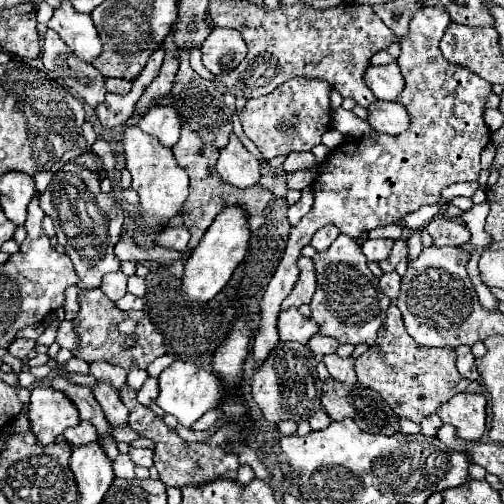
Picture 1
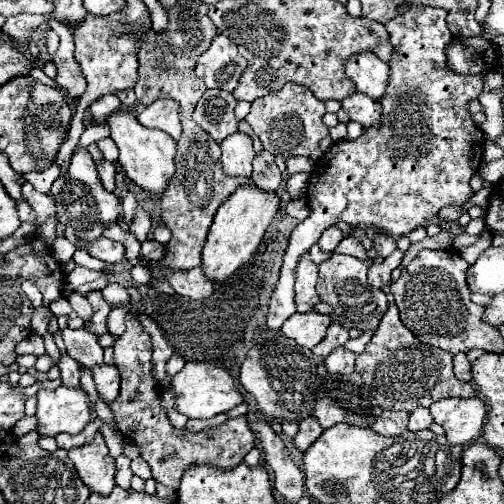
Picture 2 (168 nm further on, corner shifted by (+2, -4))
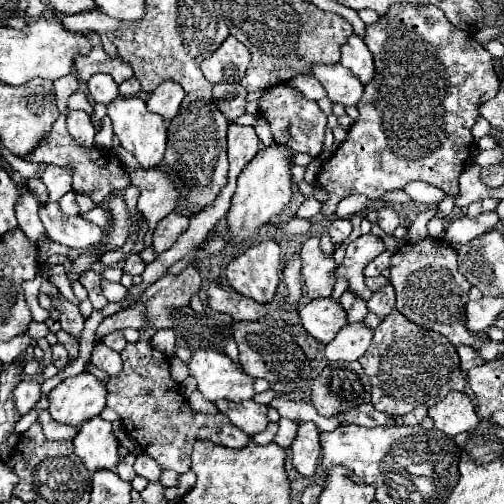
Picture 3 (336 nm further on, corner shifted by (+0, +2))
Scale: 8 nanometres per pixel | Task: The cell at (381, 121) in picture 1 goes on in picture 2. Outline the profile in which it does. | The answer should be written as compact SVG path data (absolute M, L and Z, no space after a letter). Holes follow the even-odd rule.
M354 93L342 101L342 107L348 111L352 121L358 121L362 127L372 127L382 119L382 105L380 101L368 99L362 93Z

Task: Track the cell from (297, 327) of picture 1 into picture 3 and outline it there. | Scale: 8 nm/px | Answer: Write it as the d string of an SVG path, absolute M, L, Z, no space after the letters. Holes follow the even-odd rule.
M314 299L300 307L304 329L320 343L330 343L332 337L348 325L348 313L334 299Z

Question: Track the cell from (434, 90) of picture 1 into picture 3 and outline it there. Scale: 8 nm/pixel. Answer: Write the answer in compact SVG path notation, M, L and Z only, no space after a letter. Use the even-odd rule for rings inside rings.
M396 3L392 5L374 25L366 25L366 35L364 35L364 43L368 45L372 57L374 57L374 67L376 67L376 75L378 79L372 79L366 87L364 87L364 95L360 97L358 101L358 111L360 111L360 117L358 121L350 127L348 131L348 139L338 147L338 151L322 163L322 169L318 173L318 183L320 187L324 187L328 191L328 201L322 203L322 213L328 217L328 215L334 215L336 211L336 205L352 195L352 193L362 193L366 195L370 201L376 201L378 197L382 197L384 193L388 191L394 191L394 189L402 189L406 183L410 181L426 181L438 189L442 189L444 193L448 195L458 195L458 177L460 173L464 171L464 165L466 161L470 159L472 151L474 151L474 143L472 143L472 133L470 129L474 127L474 123L478 121L480 117L480 105L486 103L488 99L492 99L496 93L498 93L498 87L500 87L500 79L494 71L494 65L492 65L492 55L478 43L474 41L474 35L472 33L466 33L462 29L454 29L454 25L450 25L450 21L446 21L446 15L434 7L434 5L412 5L412 3Z

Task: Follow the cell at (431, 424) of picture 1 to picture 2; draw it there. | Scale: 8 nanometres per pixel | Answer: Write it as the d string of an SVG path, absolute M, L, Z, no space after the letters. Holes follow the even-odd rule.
M420 407L416 409L414 413L410 413L410 423L408 423L408 429L410 431L422 431L422 429L430 429L432 425L432 415L428 409Z

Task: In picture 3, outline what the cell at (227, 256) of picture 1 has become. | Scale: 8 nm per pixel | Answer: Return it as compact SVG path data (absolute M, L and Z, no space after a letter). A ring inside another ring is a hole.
M272 141L270 147L262 149L256 153L256 157L250 161L250 165L246 165L246 169L242 171L242 175L238 177L238 187L236 187L236 193L232 197L232 207L226 215L226 221L228 221L228 237L232 243L240 243L240 241L246 241L250 237L254 237L258 233L258 229L266 223L266 221L272 221L288 203L290 203L290 197L292 197L292 181L290 181L290 167L292 167L292 149L288 145L282 145L278 141Z

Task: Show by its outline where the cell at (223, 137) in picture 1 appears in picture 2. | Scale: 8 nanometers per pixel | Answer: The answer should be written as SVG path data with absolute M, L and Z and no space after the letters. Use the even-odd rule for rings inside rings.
M206 89L200 97L192 119L216 141L222 143L228 135L236 131L238 119L234 114L236 99L230 91Z

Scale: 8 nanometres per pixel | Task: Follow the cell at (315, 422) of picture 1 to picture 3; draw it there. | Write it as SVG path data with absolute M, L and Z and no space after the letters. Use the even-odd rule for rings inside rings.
M302 423L298 429L298 437L292 443L292 465L304 475L312 477L318 469L320 459L320 435L314 423Z

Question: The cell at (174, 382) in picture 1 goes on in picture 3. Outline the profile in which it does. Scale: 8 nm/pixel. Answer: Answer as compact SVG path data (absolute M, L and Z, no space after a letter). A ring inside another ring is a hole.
M194 351L188 367L198 379L198 391L212 403L218 399L238 403L256 395L254 379L220 351Z

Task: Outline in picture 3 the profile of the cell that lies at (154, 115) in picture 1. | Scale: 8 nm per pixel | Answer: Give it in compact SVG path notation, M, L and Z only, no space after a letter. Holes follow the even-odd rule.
M164 81L152 91L152 95L148 95L146 105L150 111L170 121L178 113L182 99L184 99L184 89L174 81Z

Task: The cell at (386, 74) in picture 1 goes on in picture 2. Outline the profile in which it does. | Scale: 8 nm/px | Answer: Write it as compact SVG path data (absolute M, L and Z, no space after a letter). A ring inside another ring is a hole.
M374 53L352 55L346 63L346 73L354 79L356 89L372 99L382 99L388 87L388 65L382 63Z

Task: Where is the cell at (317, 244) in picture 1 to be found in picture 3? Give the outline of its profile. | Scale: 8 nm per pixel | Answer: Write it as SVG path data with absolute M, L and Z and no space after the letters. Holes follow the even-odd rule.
M336 219L336 221L332 221L328 233L330 233L330 237L332 237L334 243L342 243L352 233L352 223L348 219Z

